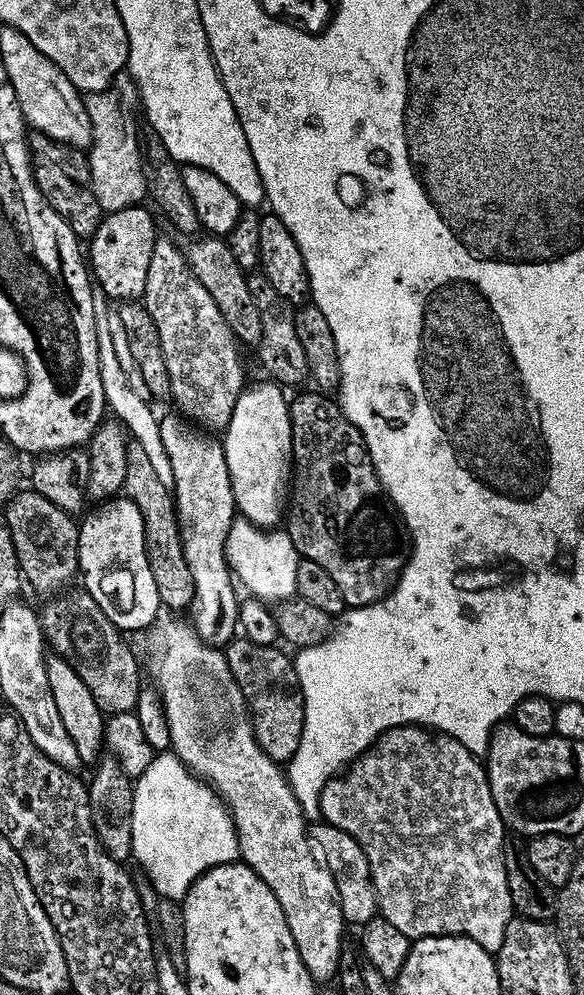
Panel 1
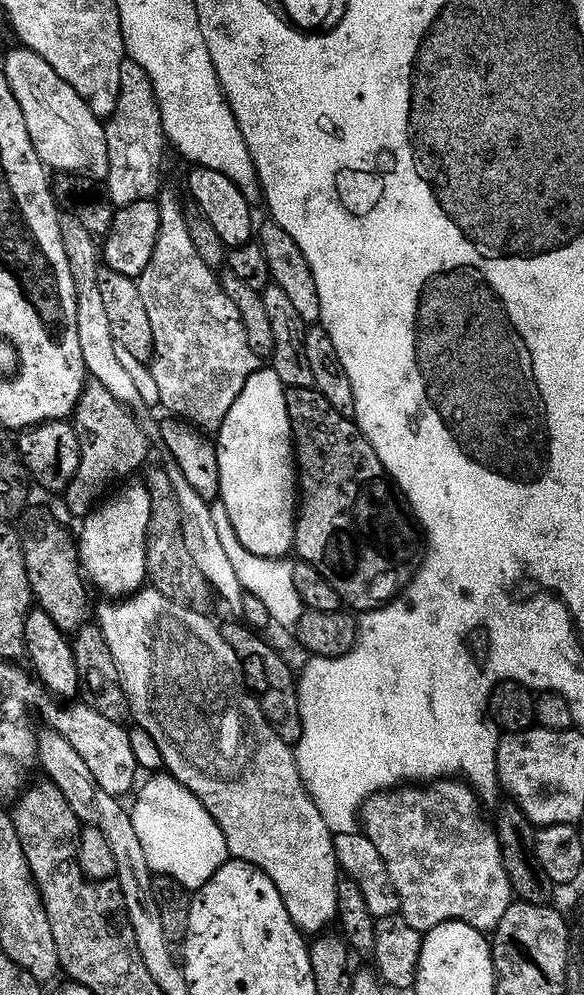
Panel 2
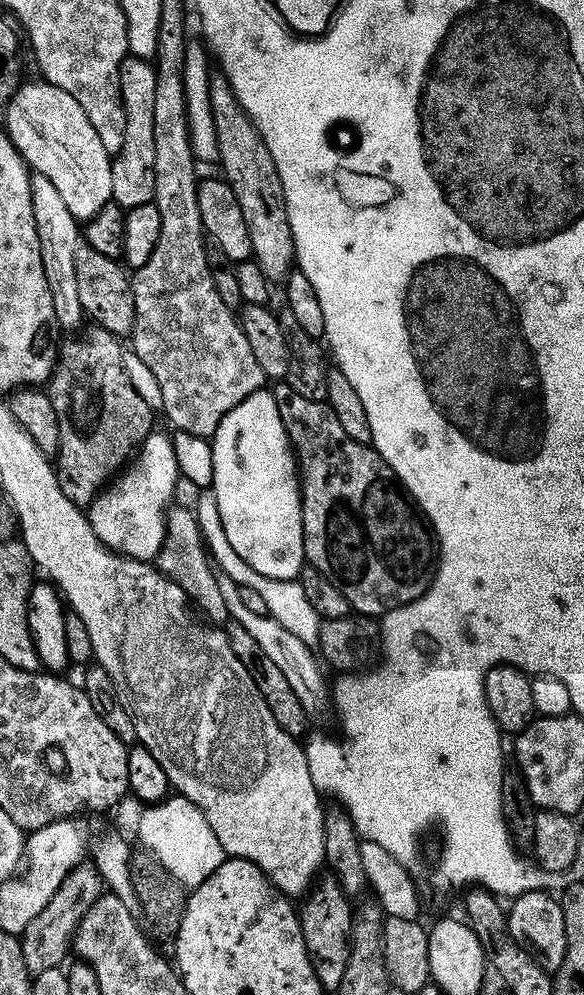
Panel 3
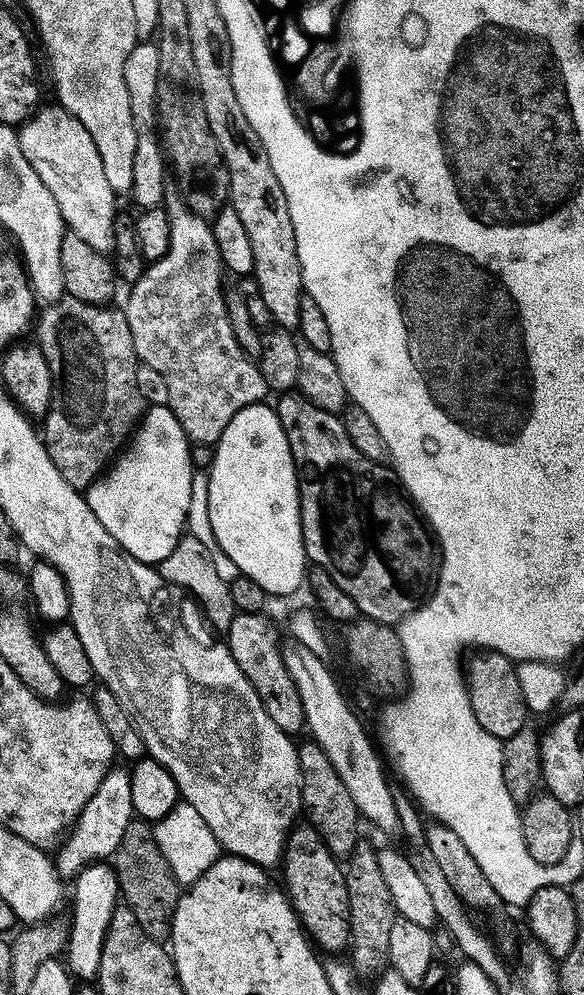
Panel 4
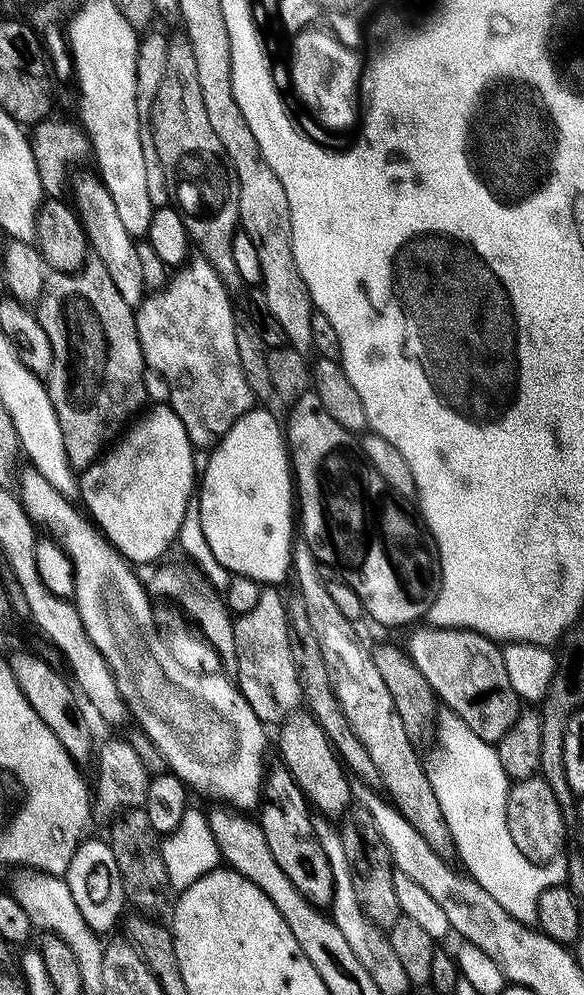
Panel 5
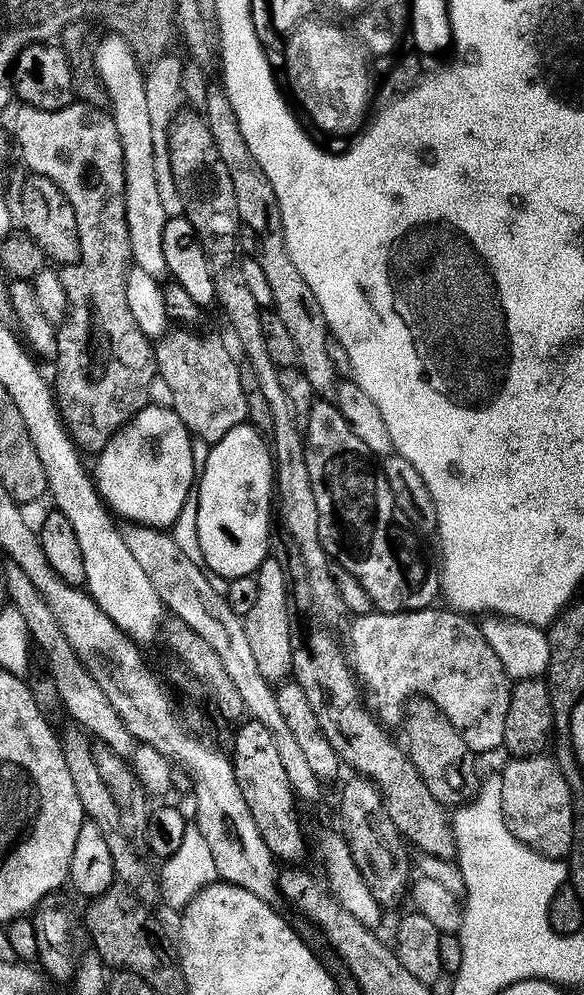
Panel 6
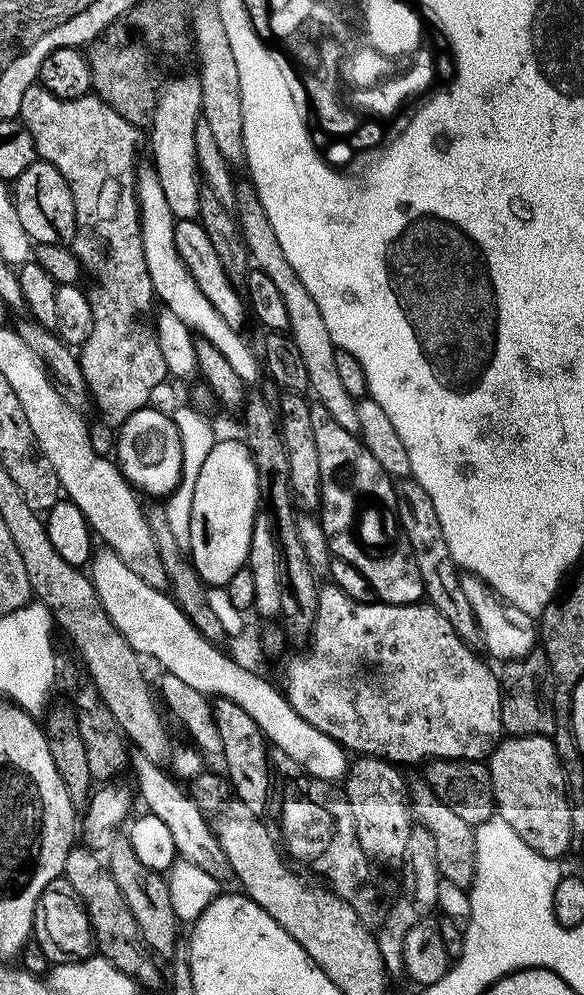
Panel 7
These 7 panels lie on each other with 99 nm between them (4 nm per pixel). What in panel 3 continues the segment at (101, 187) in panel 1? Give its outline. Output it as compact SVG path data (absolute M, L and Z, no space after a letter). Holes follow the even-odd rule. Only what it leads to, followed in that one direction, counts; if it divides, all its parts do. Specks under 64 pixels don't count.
M127 55L120 67L120 93L126 110L126 134L118 155L112 161L112 200L127 210L134 206L153 203L154 178L154 86L156 85L156 69L148 58Z

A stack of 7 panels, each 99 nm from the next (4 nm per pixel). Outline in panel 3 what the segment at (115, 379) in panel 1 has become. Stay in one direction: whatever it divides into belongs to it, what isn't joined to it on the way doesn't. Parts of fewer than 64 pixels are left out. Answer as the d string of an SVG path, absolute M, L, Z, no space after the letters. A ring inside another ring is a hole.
M32 176L30 199L34 206L34 222L40 239L40 252L44 256L46 278L54 298L56 324L76 328L86 320L84 307L78 300L78 274L74 272L74 258L82 247L81 225L72 217L70 210L66 210L66 202L62 202L58 190L50 186L50 178ZM227 578L221 579L219 583L229 617L239 622L250 633L250 638L254 638L254 642L258 642L260 655L270 658L270 662L274 662L274 666L278 666L278 670L282 670L286 682L290 682L290 690L294 690L298 702L302 702L302 710L306 710L309 717L312 718L316 718L319 712L329 711L330 680L324 677L325 669L318 656L311 652L311 647L306 646L306 643L302 642L297 635L290 634L274 617L254 614L254 610L250 610L250 606L246 606L246 602L242 602L239 584Z

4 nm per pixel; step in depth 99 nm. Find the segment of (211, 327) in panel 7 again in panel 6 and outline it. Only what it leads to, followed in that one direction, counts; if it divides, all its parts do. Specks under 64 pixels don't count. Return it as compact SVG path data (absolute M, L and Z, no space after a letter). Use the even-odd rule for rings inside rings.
M111 34L100 45L95 45L96 74L108 95L108 105L124 155L124 206L126 226L130 234L130 250L135 267L157 278L168 271L166 258L162 258L162 226L169 214L162 206L158 194L158 178L154 178L154 134L150 130L150 113L146 107L144 72L130 46L119 34Z

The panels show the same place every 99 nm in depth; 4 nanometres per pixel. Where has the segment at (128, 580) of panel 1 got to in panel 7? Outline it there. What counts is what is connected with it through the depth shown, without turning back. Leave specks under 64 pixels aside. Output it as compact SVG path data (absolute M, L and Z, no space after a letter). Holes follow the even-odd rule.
M150 407L139 408L119 425L118 435L114 440L114 456L124 479L133 489L141 493L149 492L152 495L149 497L152 498L171 496L184 474L182 438L178 434L175 419Z

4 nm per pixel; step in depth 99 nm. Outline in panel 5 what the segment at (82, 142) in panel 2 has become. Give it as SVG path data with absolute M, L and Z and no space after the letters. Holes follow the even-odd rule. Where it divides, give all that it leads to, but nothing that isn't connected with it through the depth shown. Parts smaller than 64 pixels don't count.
M95 175L84 176L76 184L74 206L80 223L84 225L84 232L88 235L91 251L106 266L114 286L118 286L118 294L122 294L127 304L139 306L146 295L142 280L142 262L138 262L137 241L128 233L126 226L122 226L118 210L114 210L114 198L110 198L103 182Z

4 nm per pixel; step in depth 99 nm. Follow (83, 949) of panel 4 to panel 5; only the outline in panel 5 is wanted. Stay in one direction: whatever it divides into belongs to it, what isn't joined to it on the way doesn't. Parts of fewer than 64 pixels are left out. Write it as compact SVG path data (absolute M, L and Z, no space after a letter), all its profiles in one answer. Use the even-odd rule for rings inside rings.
M81 839L79 846L74 850L74 858L70 858L70 866L66 879L70 886L70 894L74 894L74 903L90 930L98 934L105 934L125 915L126 897L122 886L122 874L118 870L118 862L114 862L114 850L107 839Z

